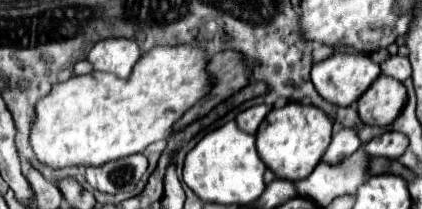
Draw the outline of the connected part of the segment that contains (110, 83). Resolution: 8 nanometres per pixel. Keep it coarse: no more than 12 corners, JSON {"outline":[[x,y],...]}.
{"outline":[[197,46],[125,80],[73,76],[37,102],[51,168],[143,152],[213,86]]}

